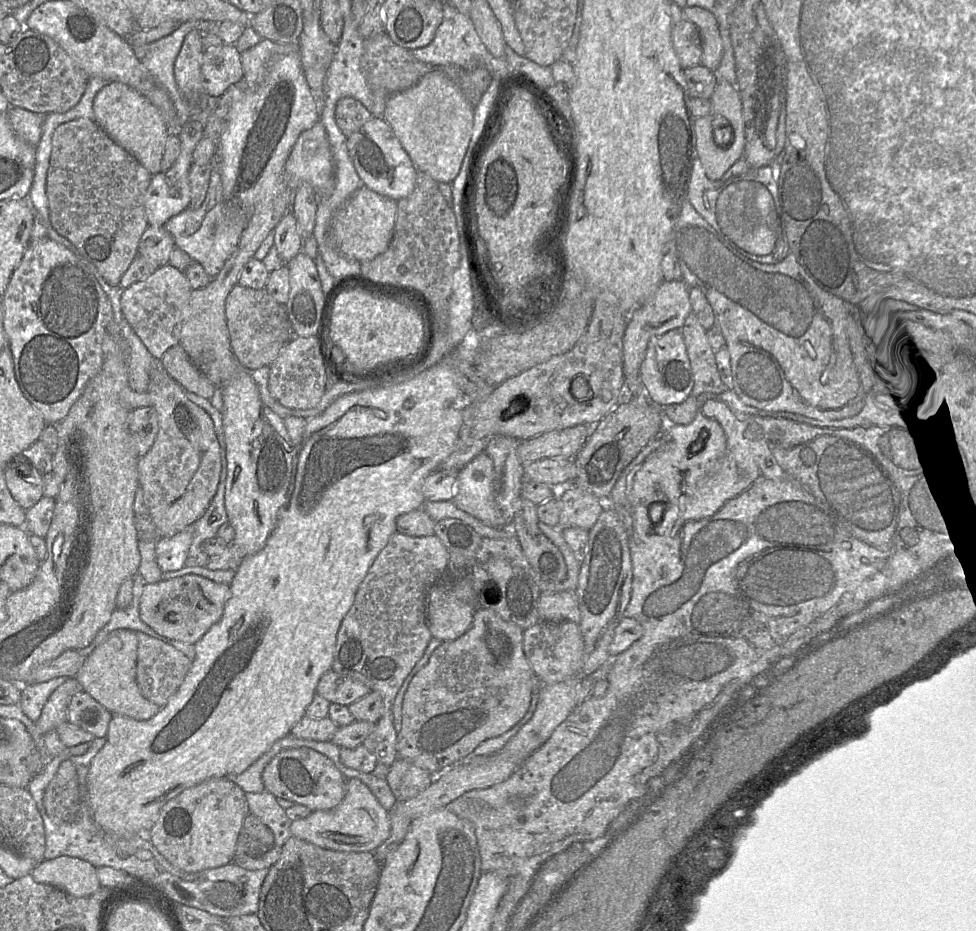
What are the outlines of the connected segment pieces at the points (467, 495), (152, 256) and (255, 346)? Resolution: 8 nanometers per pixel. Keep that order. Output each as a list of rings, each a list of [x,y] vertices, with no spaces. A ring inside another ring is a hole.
[[[484,452],[477,454],[460,470],[451,501],[458,509],[486,525],[502,528],[513,522],[505,521],[496,502],[493,461]]]
[[[149,226],[143,233],[138,254],[157,267],[169,264],[171,251],[176,247],[174,238],[163,226]]]
[[[235,285],[226,299],[225,313],[232,353],[239,366],[246,370],[270,366],[284,345],[295,336],[285,305],[278,303],[265,288]]]

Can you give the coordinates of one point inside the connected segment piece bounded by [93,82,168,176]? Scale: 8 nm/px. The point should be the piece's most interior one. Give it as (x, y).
(127, 117)

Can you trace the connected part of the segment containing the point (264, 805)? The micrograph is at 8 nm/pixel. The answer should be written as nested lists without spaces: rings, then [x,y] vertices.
[[[267,790],[262,793],[245,793],[245,795],[249,813],[254,814],[262,823],[272,830],[275,846],[282,848],[291,836],[290,826],[292,825],[292,821],[287,817],[286,810],[278,804],[277,798]]]

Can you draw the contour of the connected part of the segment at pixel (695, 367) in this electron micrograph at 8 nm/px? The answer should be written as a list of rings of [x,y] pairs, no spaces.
[[[692,313],[681,328],[694,378],[691,396],[695,399],[700,394],[722,393],[726,389],[706,331]]]

